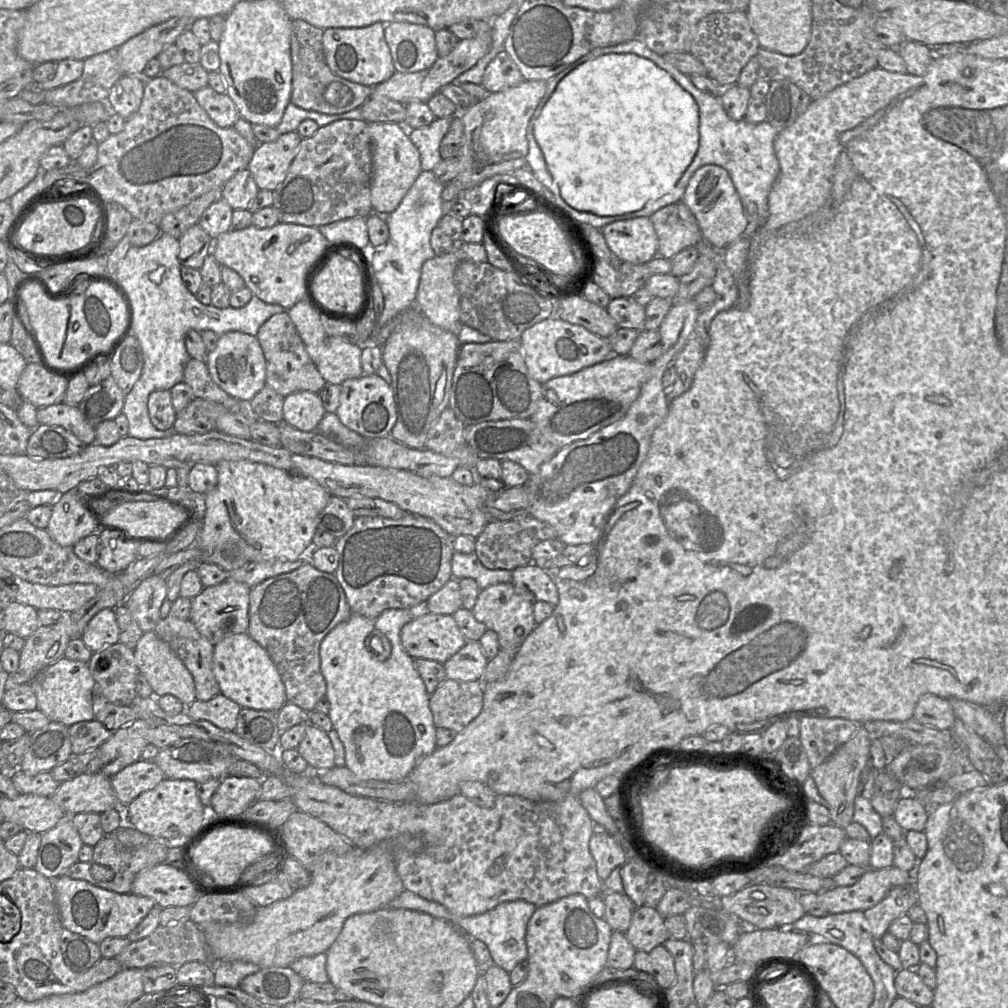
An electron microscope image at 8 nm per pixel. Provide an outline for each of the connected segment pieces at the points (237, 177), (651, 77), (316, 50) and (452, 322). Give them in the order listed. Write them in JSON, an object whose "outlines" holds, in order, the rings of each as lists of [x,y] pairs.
{"outlines":[[[[248,168],[239,170],[223,186],[222,198],[235,209],[247,209],[259,192]]],[[[606,54],[593,60],[589,60],[578,66],[558,84],[557,88],[555,89],[549,100],[545,102],[540,115],[534,122],[533,129],[535,132],[536,141],[542,149],[543,153],[545,154],[549,173],[551,177],[554,178],[554,181],[559,188],[560,195],[563,200],[568,205],[579,211],[589,212],[598,216],[616,216],[640,210],[649,201],[657,200],[660,197],[670,193],[674,189],[675,185],[695,157],[699,147],[699,108],[694,98],[688,92],[686,92],[667,72],[659,68],[652,61],[635,54]]],[[[298,19],[292,21],[291,60],[292,92],[291,103],[309,111],[323,114],[341,114],[361,107],[369,99],[374,87],[346,80],[331,71],[324,57],[324,30]]],[[[454,243],[454,247],[443,255],[436,255],[424,262],[416,295],[415,306],[428,320],[447,331],[458,332],[460,321],[459,294],[454,283],[454,272],[462,261],[487,262],[487,253],[481,243]]]]}

